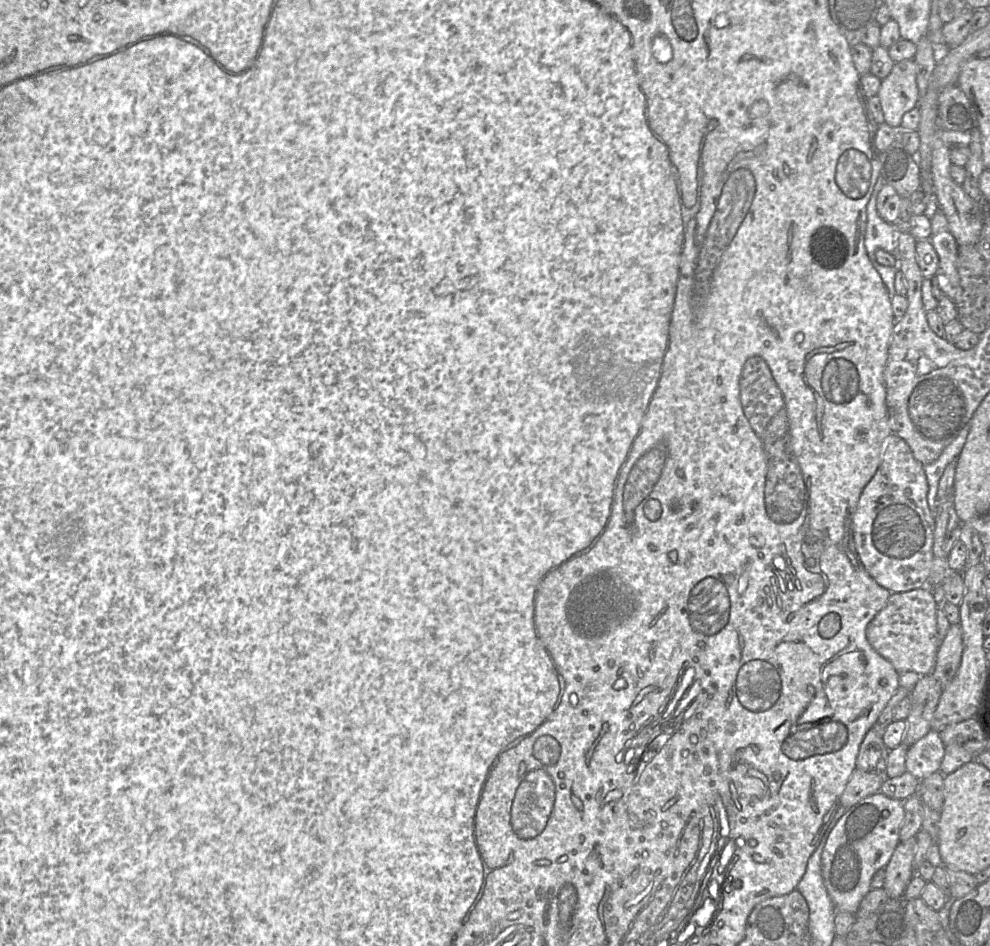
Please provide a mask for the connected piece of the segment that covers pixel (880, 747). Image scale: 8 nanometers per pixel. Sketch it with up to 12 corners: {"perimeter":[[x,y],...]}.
{"perimeter":[[884,732],[866,733],[856,768],[885,774],[890,749]]}

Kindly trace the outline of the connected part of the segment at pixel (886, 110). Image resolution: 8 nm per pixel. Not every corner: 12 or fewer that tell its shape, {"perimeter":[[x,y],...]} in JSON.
{"perimeter":[[914,59],[894,63],[877,96],[885,123],[901,129],[919,104]]}

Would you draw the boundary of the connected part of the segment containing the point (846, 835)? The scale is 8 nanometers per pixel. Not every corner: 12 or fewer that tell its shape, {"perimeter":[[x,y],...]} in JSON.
{"perimeter":[[904,800],[848,808],[822,852],[836,911],[856,915],[900,842]]}

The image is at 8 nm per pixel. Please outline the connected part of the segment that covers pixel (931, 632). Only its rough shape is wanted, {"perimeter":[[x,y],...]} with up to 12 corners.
{"perimeter":[[890,594],[866,637],[898,673],[932,674],[938,594]]}

